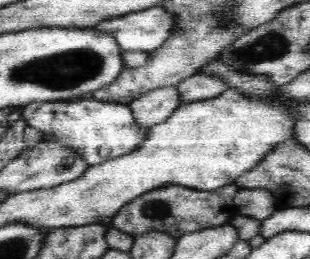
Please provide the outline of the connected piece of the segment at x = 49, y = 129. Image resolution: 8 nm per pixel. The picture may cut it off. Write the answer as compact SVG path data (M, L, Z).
M82 99L79 101L42 101L22 106L21 118L28 127L42 132L43 137L56 137L62 145L72 148L88 167L138 150L151 136L151 126L141 126L129 105L108 101Z

